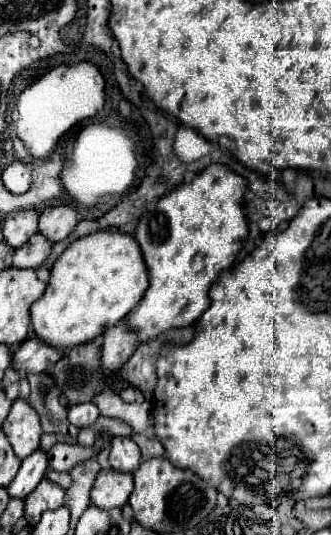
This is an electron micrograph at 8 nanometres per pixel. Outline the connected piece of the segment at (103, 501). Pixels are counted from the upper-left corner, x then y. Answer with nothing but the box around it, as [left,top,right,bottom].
[92,468,134,508]

